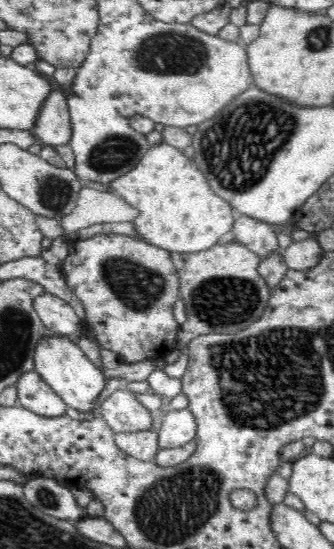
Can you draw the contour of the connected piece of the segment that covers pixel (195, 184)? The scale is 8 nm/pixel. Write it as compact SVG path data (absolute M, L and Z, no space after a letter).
M164 142L152 145L136 168L109 184L114 194L126 200L129 206L136 206L137 210L140 210L140 218L136 220L136 234L140 236L140 240L163 248L169 253L200 252L212 248L214 244L226 241L233 231L237 213L233 211L230 203L212 191L200 168L192 164L188 151L180 151Z

